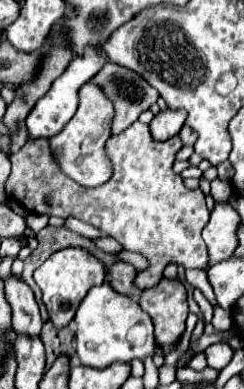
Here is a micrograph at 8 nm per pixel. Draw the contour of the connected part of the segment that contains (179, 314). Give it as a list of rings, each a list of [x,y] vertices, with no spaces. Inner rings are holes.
[[[162,277],[158,285],[146,287],[138,299],[140,307],[152,317],[154,337],[160,347],[176,345],[186,331],[188,303],[180,279]]]

